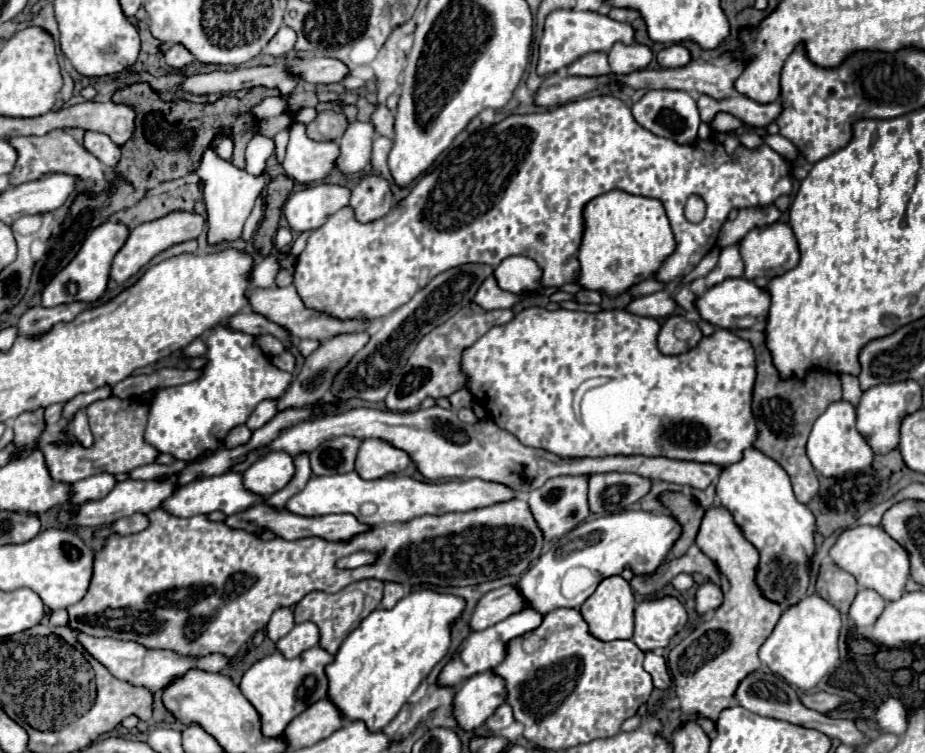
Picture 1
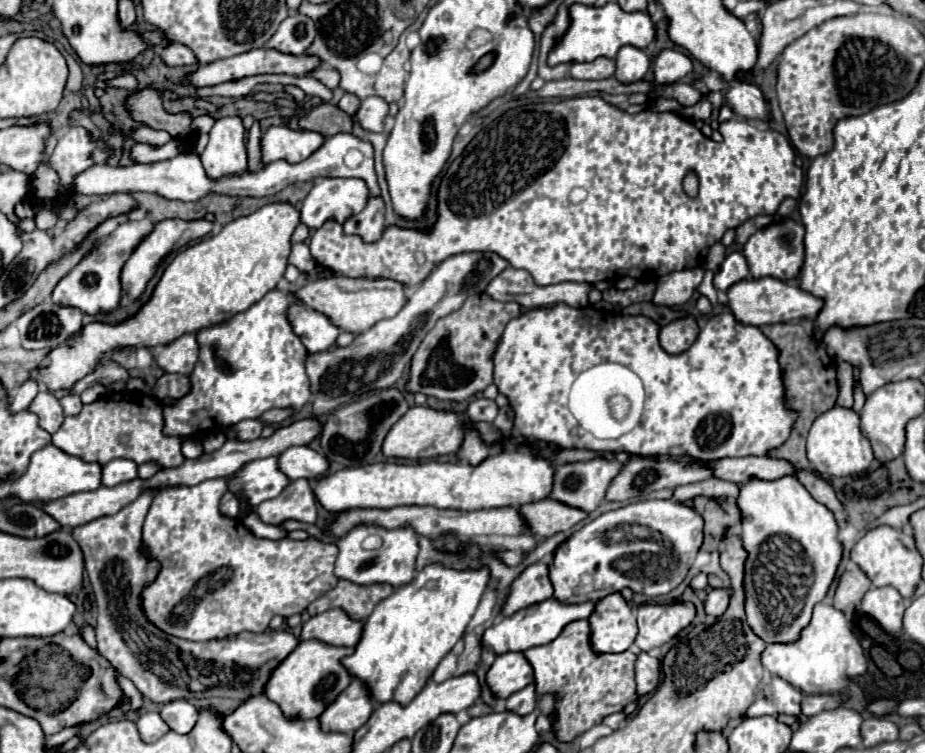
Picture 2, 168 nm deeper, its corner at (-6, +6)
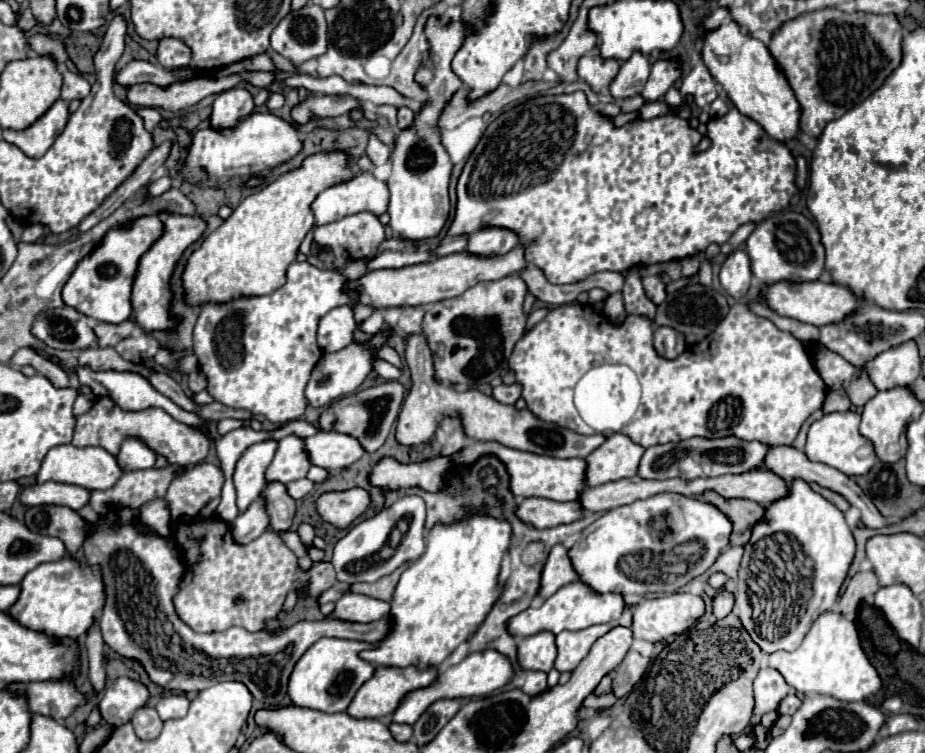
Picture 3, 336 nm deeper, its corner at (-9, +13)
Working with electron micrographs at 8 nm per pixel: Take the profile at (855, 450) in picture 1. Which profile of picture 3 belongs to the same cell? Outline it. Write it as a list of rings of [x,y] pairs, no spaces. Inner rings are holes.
[[[843,411],[843,413],[829,413],[823,415],[819,421],[815,421],[809,427],[807,433],[807,445],[805,445],[805,455],[809,461],[819,461],[829,467],[839,469],[845,475],[865,475],[871,471],[875,465],[877,457],[873,451],[873,443],[865,437],[861,437],[857,425],[861,421],[861,415],[855,411]]]

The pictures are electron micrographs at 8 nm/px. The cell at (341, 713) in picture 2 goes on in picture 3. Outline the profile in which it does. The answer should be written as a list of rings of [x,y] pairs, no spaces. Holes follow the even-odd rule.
[[[415,665],[403,667],[403,669],[401,667],[377,667],[375,675],[357,691],[357,697],[351,701],[347,713],[351,717],[361,717],[361,719],[383,719],[401,705],[407,693],[415,689],[425,689],[431,683],[435,683],[435,679],[437,679],[437,667],[427,667],[427,669],[419,669]]]

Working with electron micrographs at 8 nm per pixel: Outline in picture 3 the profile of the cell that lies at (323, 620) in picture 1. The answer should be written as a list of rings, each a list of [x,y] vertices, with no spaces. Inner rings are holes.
[[[407,565],[395,569],[393,573],[381,577],[375,583],[357,583],[357,585],[351,585],[351,591],[353,593],[363,593],[363,595],[369,595],[369,597],[377,597],[377,599],[383,599],[383,601],[391,601],[395,585],[399,581],[399,575],[405,571],[405,567]]]

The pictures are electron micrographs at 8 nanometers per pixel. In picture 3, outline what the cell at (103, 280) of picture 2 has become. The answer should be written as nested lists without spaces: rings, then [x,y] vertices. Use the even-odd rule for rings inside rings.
[[[157,215],[133,221],[133,229],[111,229],[105,235],[103,243],[77,265],[77,269],[65,283],[63,287],[65,305],[77,309],[79,313],[95,321],[113,325],[127,321],[133,313],[131,287],[137,273],[137,263],[161,237],[161,233],[163,233],[163,221]]]

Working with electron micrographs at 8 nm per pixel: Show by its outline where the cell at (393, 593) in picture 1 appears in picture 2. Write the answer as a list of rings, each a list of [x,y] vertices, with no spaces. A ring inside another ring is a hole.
[[[358,526],[352,532],[348,532],[342,540],[334,540],[334,542],[338,544],[338,550],[340,550],[336,568],[334,568],[334,574],[338,578],[358,582],[358,564],[364,564],[366,584],[390,584],[394,588],[400,588],[402,584],[408,584],[414,578],[418,540],[412,528],[386,530],[378,526]]]

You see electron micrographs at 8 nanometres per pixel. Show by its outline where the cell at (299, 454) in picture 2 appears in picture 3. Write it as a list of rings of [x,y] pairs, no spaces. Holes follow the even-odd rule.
[[[319,431],[317,435],[307,437],[305,445],[305,449],[311,453],[311,461],[325,469],[349,467],[365,453],[357,437],[337,431]]]

